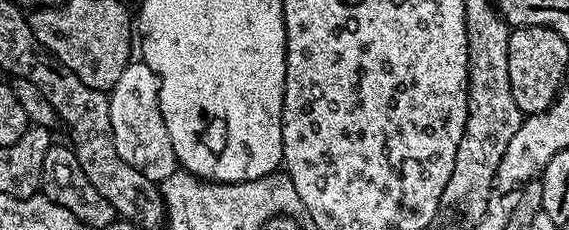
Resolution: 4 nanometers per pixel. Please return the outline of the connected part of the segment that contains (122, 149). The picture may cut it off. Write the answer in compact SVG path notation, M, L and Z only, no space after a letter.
M142 62L128 64L115 87L110 89L111 133L117 146L117 154L133 170L145 174L145 178L160 182L169 178L177 169L173 142L169 142L169 130L165 130L165 118L159 109L159 75Z

